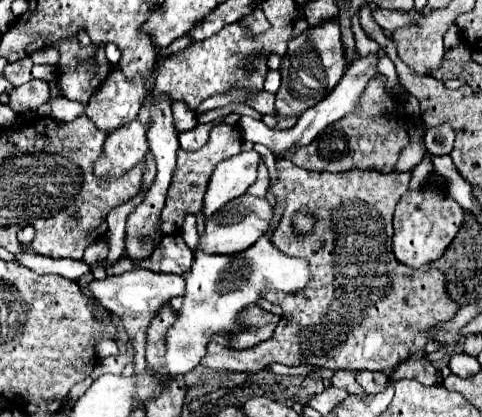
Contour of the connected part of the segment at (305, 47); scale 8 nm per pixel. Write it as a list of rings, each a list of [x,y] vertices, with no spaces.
[[[338,17],[326,19],[316,27],[308,27],[302,35],[296,35],[288,41],[288,53],[282,57],[282,85],[276,93],[276,111],[278,115],[300,115],[302,111],[320,103],[342,79],[348,69],[348,59],[344,55],[340,23]]]

